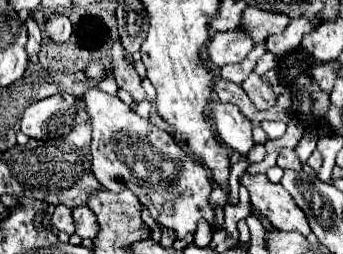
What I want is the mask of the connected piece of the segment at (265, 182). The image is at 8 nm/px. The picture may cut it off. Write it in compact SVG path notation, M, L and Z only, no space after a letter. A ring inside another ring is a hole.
M245 173L239 183L249 191L251 205L261 215L269 219L269 223L279 231L299 231L301 235L309 235L311 229L307 225L307 219L299 207L295 207L295 201L291 195L281 187L273 185L267 175Z

